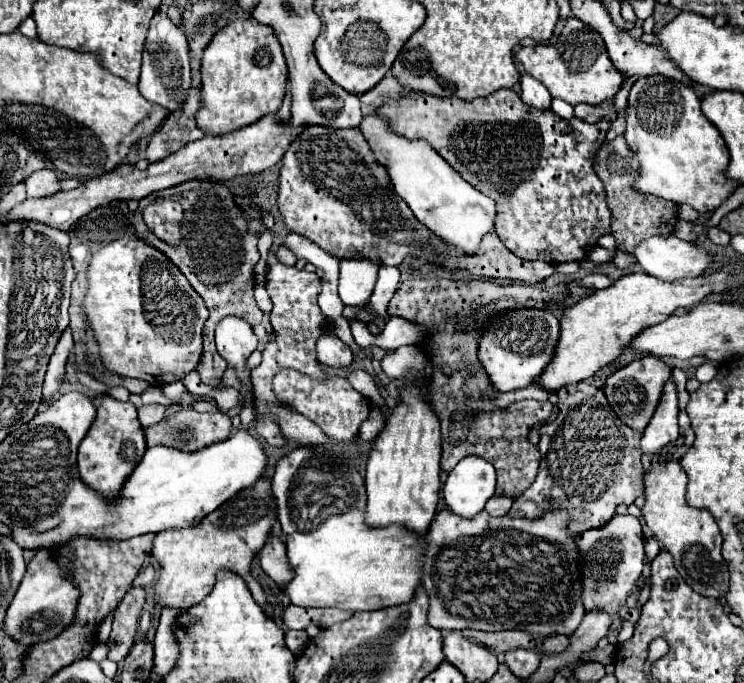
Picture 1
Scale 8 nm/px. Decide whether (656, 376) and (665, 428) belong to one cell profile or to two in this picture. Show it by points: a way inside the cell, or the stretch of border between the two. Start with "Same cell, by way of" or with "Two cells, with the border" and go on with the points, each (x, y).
Two cells, with the border (642, 433), (653, 418), (655, 409), (659, 406), (665, 385), (672, 380)

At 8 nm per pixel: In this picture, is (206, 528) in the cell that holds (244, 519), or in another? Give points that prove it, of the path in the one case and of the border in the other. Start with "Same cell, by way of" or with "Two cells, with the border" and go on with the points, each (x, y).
Same cell, by way of (225, 531)

